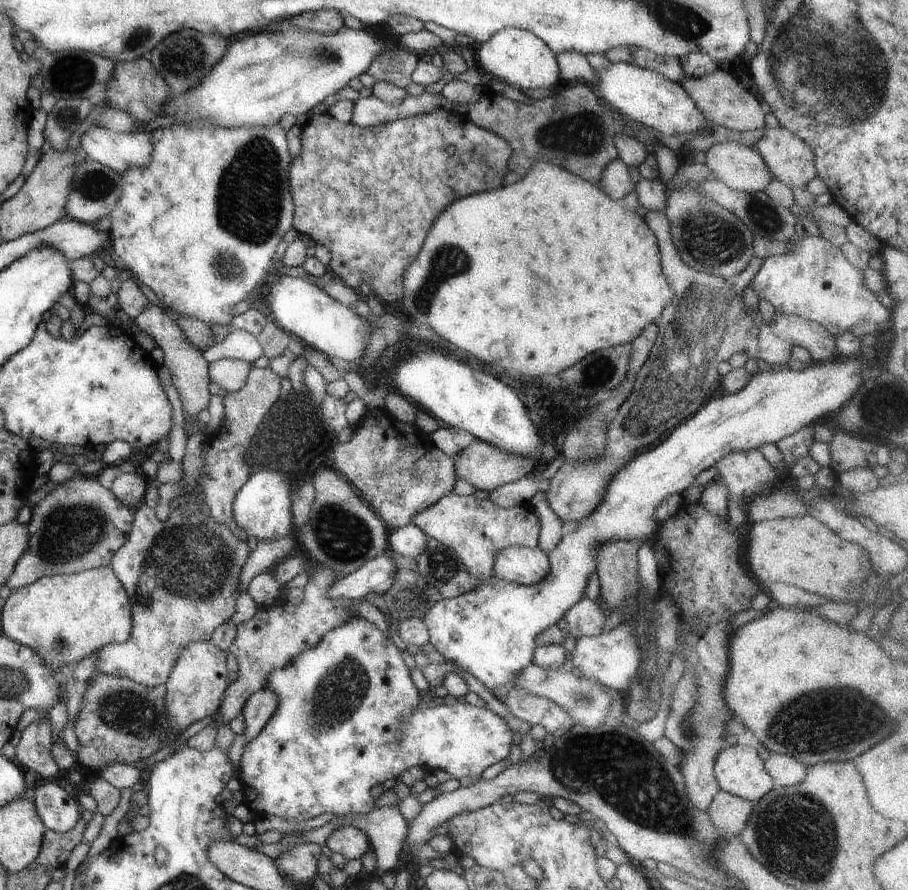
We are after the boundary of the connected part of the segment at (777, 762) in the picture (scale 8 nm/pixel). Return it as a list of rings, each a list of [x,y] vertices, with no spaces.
[[[772,753],[768,760],[764,761],[765,772],[773,778],[775,787],[784,787],[797,784],[805,778],[807,765],[779,753]]]

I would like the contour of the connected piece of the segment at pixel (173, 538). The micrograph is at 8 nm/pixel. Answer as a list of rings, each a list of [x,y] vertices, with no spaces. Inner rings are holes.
[[[144,502],[139,503],[133,510],[131,530],[125,542],[109,561],[113,574],[121,582],[129,599],[131,634],[125,642],[111,642],[93,654],[95,672],[128,678],[147,688],[163,685],[185,646],[189,642],[209,641],[213,630],[233,614],[235,600],[239,595],[239,572],[247,552],[249,548],[243,537],[233,534],[232,529],[225,524],[213,522],[211,517],[203,518],[200,512],[183,514],[175,503],[170,507],[165,520],[157,520],[153,509]]]

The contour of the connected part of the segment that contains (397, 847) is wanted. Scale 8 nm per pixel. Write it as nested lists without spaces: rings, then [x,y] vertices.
[[[395,779],[395,783],[391,787],[391,790],[394,790],[395,794],[397,794],[397,798],[399,798],[395,806],[381,807],[374,813],[366,813],[363,815],[354,815],[351,813],[338,815],[337,818],[332,819],[332,823],[335,824],[335,826],[357,827],[365,832],[369,842],[373,845],[372,849],[376,853],[377,863],[375,864],[375,868],[381,870],[381,872],[383,872],[383,870],[388,872],[397,864],[399,851],[401,850],[408,827],[408,823],[400,813],[398,807],[405,796],[412,793],[411,789],[399,779]]]

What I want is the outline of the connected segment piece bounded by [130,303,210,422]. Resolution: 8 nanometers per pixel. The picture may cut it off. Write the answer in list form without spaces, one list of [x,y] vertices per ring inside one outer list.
[[[149,303],[130,321],[136,329],[149,335],[156,343],[156,346],[162,350],[163,362],[170,372],[173,386],[179,396],[184,420],[195,420],[195,422],[198,422],[197,414],[203,408],[207,408],[207,401],[210,396],[209,391],[207,391],[207,386],[209,386],[207,366],[209,366],[209,363],[203,360],[202,351],[191,346],[183,331],[159,306]]]

